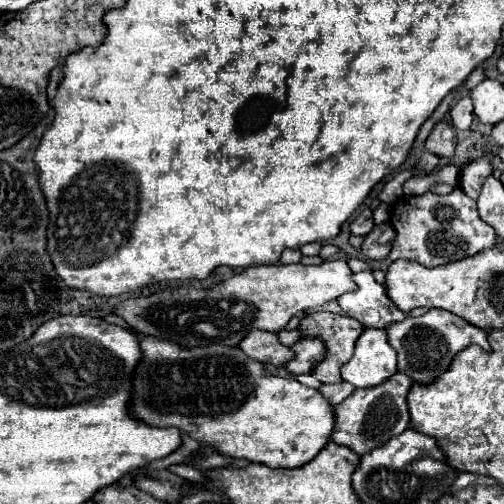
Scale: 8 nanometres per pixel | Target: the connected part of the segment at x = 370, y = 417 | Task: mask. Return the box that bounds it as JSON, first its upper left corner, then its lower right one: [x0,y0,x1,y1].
[331,372,413,456]

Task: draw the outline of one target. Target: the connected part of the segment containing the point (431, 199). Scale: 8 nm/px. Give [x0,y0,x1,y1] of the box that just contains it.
[389,188,499,268]

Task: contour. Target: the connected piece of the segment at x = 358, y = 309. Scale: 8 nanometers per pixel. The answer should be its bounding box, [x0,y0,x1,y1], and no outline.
[337,270,407,328]

